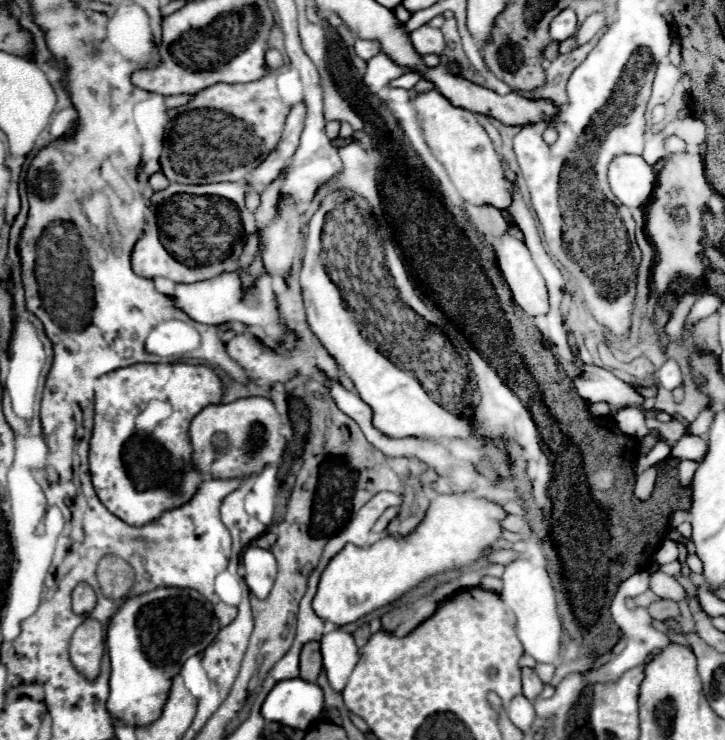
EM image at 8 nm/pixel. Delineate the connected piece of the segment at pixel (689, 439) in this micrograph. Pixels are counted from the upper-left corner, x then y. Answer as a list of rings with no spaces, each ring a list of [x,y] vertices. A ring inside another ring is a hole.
[[[686,432],[680,440],[676,440],[676,444],[672,446],[672,456],[680,458],[680,460],[694,460],[694,462],[702,462],[704,456],[708,452],[708,444],[696,436]]]

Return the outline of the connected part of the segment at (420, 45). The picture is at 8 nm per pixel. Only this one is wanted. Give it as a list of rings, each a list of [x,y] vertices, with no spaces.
[[[422,24],[414,32],[410,32],[410,42],[416,48],[416,52],[432,52],[432,54],[442,54],[446,42],[440,32],[440,28],[432,28],[430,24]]]

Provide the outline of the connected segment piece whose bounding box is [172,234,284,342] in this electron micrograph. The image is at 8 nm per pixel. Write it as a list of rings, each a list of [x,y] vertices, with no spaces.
[[[250,234],[244,244],[244,250],[240,254],[236,270],[222,272],[210,280],[202,280],[202,282],[194,282],[194,284],[176,284],[176,292],[172,296],[176,308],[184,310],[192,320],[202,322],[202,324],[226,324],[226,322],[238,320],[246,326],[254,326],[256,330],[264,332],[264,336],[270,338],[272,342],[280,340],[280,336],[284,336],[284,328],[280,328],[280,318],[276,316],[272,278],[268,276],[268,272],[262,272],[250,288],[242,286],[240,274],[244,268],[248,268],[252,264],[256,252],[258,252],[258,236]]]

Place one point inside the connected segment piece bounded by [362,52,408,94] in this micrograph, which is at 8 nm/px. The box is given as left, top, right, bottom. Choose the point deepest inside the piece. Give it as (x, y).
(381, 70)

